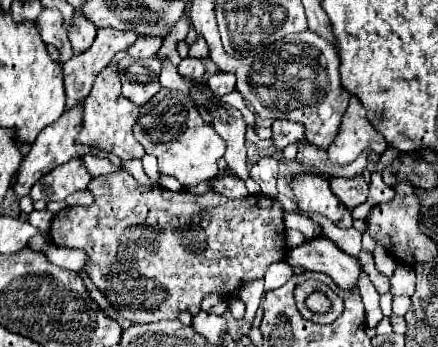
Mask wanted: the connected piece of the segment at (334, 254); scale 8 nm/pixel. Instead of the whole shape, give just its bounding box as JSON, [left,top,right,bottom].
[287,237,361,291]

